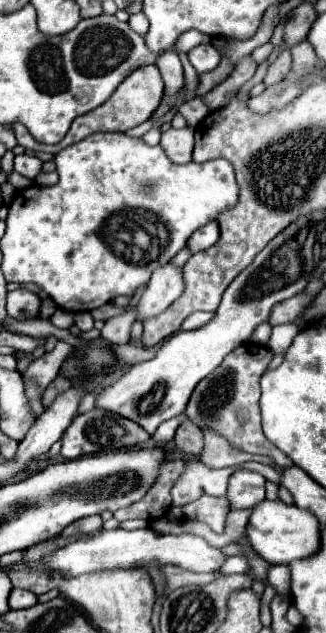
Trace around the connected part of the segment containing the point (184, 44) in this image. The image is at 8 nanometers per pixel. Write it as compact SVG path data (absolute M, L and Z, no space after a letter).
M188 30L188 32L184 32L184 34L178 38L178 42L176 42L176 46L174 46L172 50L174 50L174 52L188 52L188 50L192 50L194 46L204 44L204 42L210 42L208 34L200 34L200 32L196 32L196 30Z

